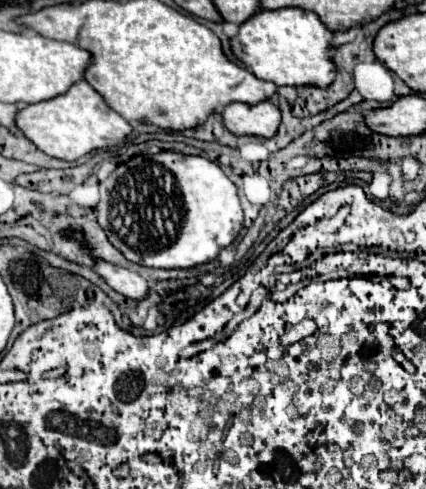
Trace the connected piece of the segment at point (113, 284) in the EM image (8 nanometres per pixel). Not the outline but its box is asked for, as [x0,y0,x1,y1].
[94,256,148,300]

